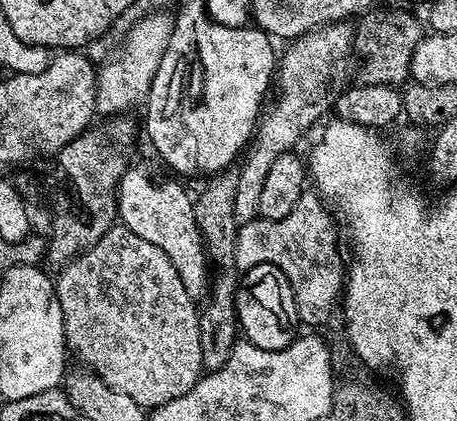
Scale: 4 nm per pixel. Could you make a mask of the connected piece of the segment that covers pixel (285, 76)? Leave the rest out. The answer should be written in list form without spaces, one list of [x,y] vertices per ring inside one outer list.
[[[351,22],[328,23],[325,27],[317,27],[315,31],[308,31],[305,35],[299,35],[287,44],[284,52],[278,55],[278,66],[274,74],[274,93],[276,100],[272,108],[265,110],[259,116],[258,126],[255,128],[254,138],[247,146],[243,156],[244,164],[236,171],[236,192],[234,193],[234,221],[237,225],[249,223],[258,216],[258,196],[262,193],[262,185],[266,181],[266,173],[270,171],[270,165],[287,151],[295,148],[300,134],[308,131],[324,114],[333,110],[336,99],[345,90],[346,82],[352,75],[352,59],[354,60],[354,27]]]

